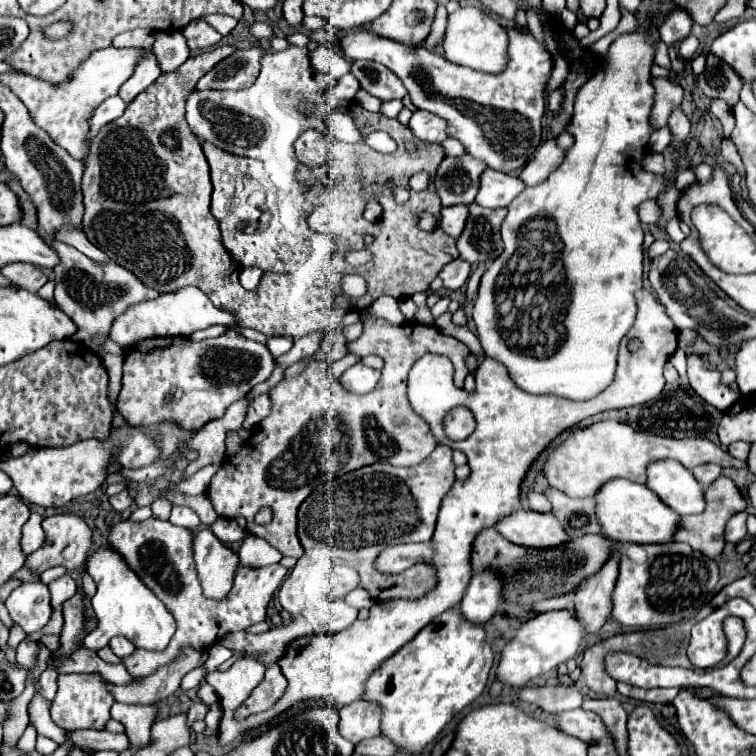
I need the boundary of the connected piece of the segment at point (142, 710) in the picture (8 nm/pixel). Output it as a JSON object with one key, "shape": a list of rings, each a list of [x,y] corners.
{"shape":[[[115,701],[111,707],[111,717],[125,725],[125,733],[133,743],[131,747],[135,747],[137,751],[137,745],[143,745],[145,741],[149,741],[149,735],[151,735],[149,729],[157,717],[157,711],[159,709],[155,705],[143,707],[143,705],[123,705]]]}

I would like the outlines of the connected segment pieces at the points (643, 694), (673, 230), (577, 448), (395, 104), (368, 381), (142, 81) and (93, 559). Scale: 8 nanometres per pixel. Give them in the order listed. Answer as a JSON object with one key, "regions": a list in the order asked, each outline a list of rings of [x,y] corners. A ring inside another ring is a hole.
{"regions":[[[[617,683],[617,691],[623,697],[629,699],[637,699],[637,701],[645,701],[645,703],[673,703],[673,699],[677,697],[677,693],[681,691],[677,689],[637,689],[637,687],[629,687],[625,683]]],[[[679,219],[669,221],[665,231],[667,231],[667,237],[669,237],[673,243],[677,243],[677,245],[679,245],[679,243],[685,239],[685,235],[683,235],[683,233],[681,233],[681,229],[679,229]]],[[[599,421],[583,429],[575,429],[563,443],[555,447],[555,451],[545,459],[543,475],[551,487],[567,493],[569,497],[593,497],[597,489],[615,477],[625,477],[635,483],[645,483],[645,465],[657,459],[675,459],[683,463],[687,469],[693,469],[701,463],[717,463],[721,467],[747,469],[747,463],[737,461],[727,451],[711,443],[707,437],[689,437],[689,439],[673,439],[643,431],[637,433],[625,423],[619,421]]],[[[385,101],[385,103],[381,103],[381,115],[385,115],[385,117],[397,117],[399,115],[399,111],[403,109],[403,103],[401,101]]],[[[357,363],[357,365],[349,367],[347,371],[349,371],[349,389],[347,391],[357,393],[357,395],[373,391],[379,381],[379,375],[381,375],[381,371],[365,367],[363,363]]],[[[143,49],[141,61],[137,61],[137,69],[133,71],[133,77],[130,77],[120,87],[118,95],[123,97],[125,103],[133,101],[141,91],[144,91],[161,75],[161,69],[157,65],[157,57],[153,49]]],[[[109,547],[97,549],[89,557],[87,565],[89,565],[87,573],[93,577],[97,585],[97,593],[91,599],[91,605],[99,625],[93,633],[85,637],[85,647],[97,651],[105,647],[111,637],[121,635],[121,637],[127,637],[137,649],[165,651],[175,633],[173,615],[165,609],[165,605],[157,597],[153,597],[153,593],[149,593],[149,589],[141,583],[141,579]]]]}

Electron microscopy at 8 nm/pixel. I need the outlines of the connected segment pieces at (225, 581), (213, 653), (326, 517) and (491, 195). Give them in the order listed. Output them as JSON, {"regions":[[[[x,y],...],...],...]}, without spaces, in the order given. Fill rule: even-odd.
{"regions":[[[[201,529],[193,537],[195,571],[205,597],[223,601],[241,565],[237,553],[221,543],[211,529]]],[[[216,643],[209,648],[209,657],[204,666],[208,673],[214,672],[226,660],[232,657],[233,652],[226,647]]],[[[439,445],[415,467],[373,463],[317,485],[299,507],[299,541],[305,555],[297,565],[313,565],[315,569],[333,565],[353,567],[361,575],[361,587],[377,601],[423,597],[435,585],[435,571],[431,565],[413,565],[403,573],[387,575],[375,569],[375,561],[383,549],[397,543],[431,539],[441,501],[455,483],[453,471],[449,447]]],[[[485,169],[485,173],[481,173],[481,185],[475,203],[489,209],[507,207],[523,189],[525,185],[519,177],[505,175],[495,169]]]]}

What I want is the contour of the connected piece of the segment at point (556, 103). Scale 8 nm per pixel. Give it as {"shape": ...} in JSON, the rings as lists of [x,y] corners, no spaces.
{"shape":[[[563,85],[557,87],[557,91],[553,91],[553,93],[547,97],[547,105],[549,105],[549,111],[551,111],[553,115],[559,115],[561,105],[563,105]]]}

